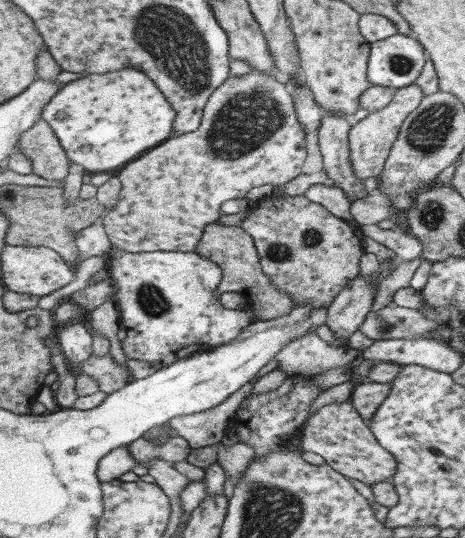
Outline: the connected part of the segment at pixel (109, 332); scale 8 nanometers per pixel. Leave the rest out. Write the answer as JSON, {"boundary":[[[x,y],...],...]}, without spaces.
{"boundary":[[[114,296],[104,302],[102,306],[95,308],[89,326],[90,329],[96,330],[98,334],[102,334],[104,338],[108,338],[112,342],[111,356],[116,361],[124,358],[123,344],[118,338],[118,330],[121,328],[121,314]]]}

